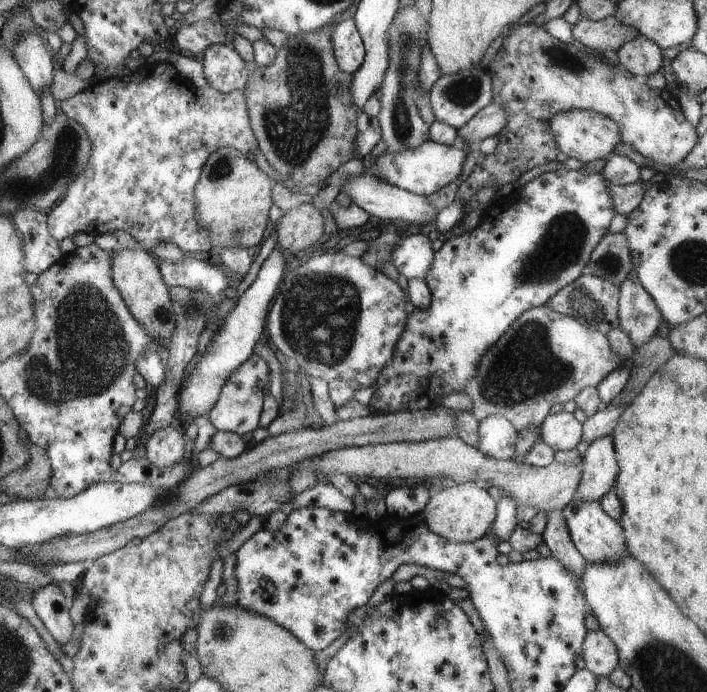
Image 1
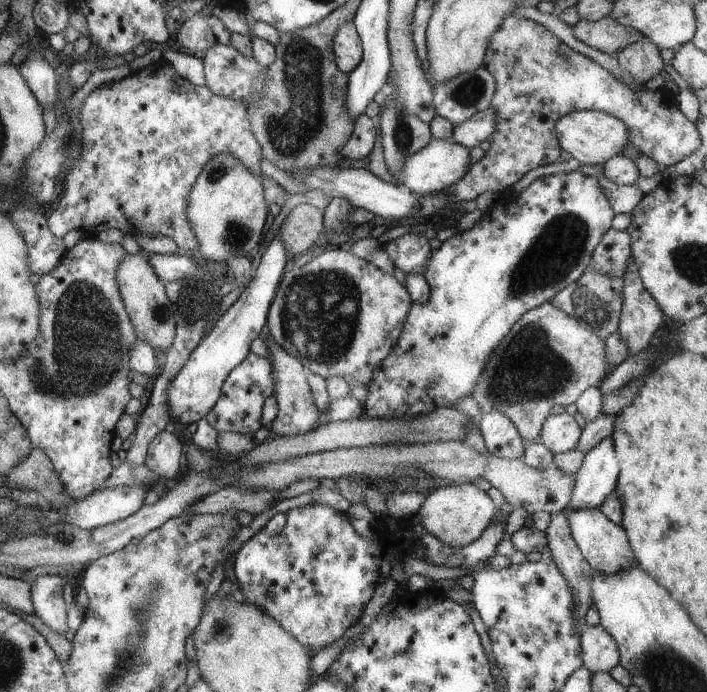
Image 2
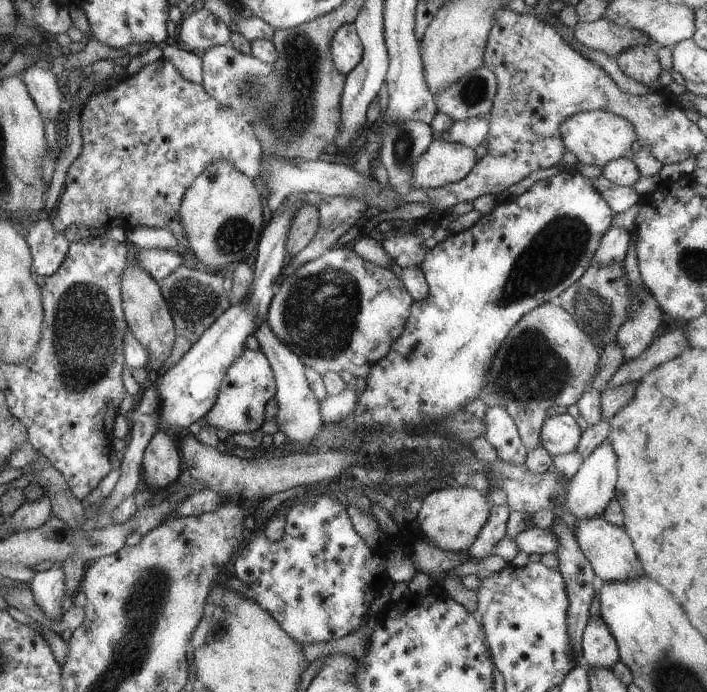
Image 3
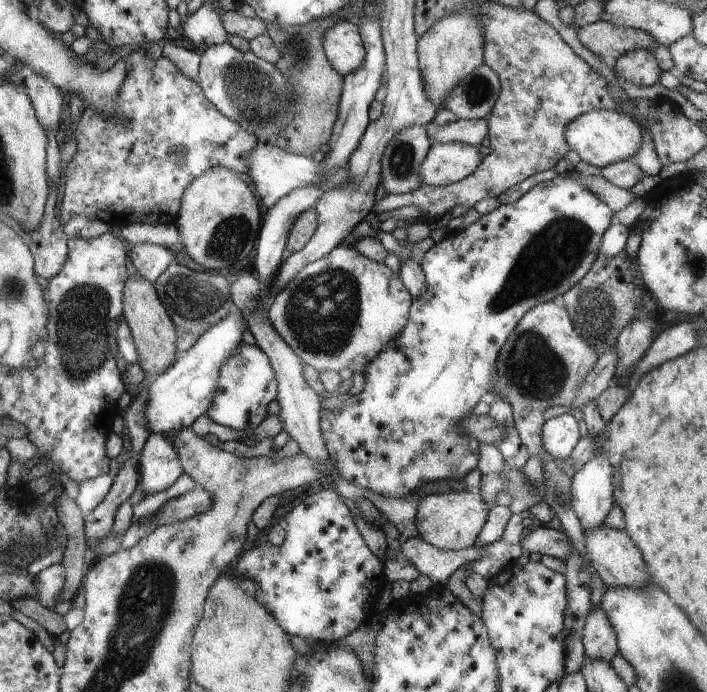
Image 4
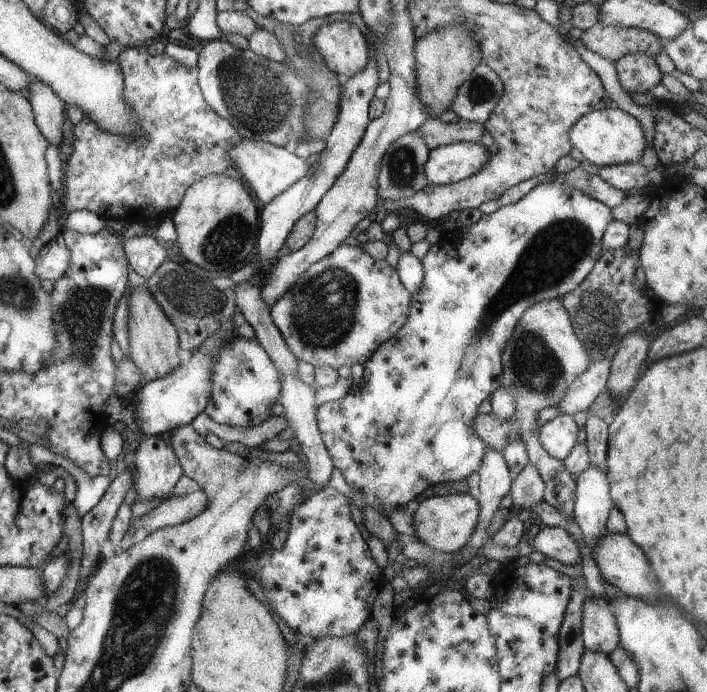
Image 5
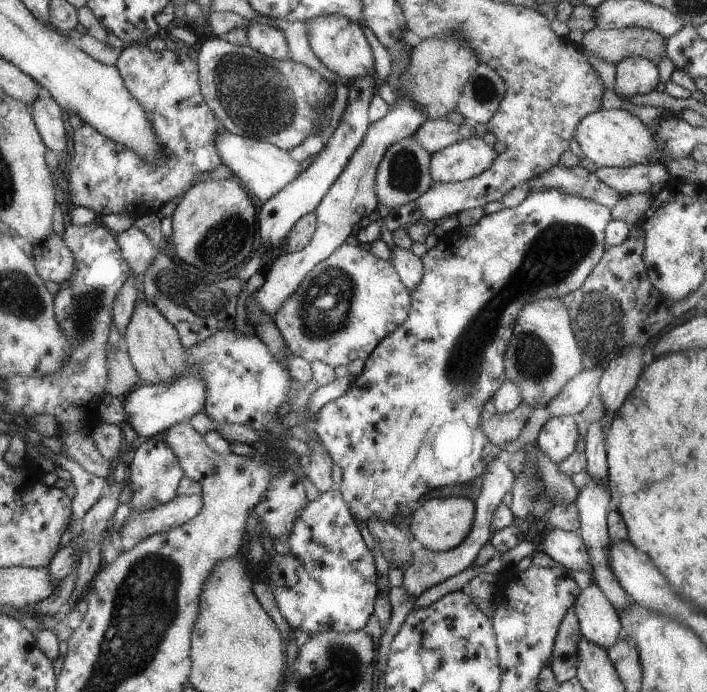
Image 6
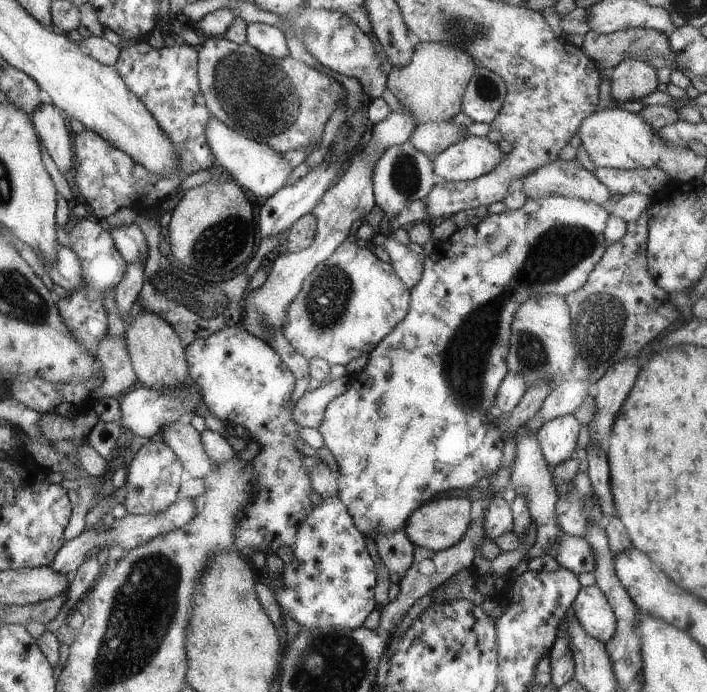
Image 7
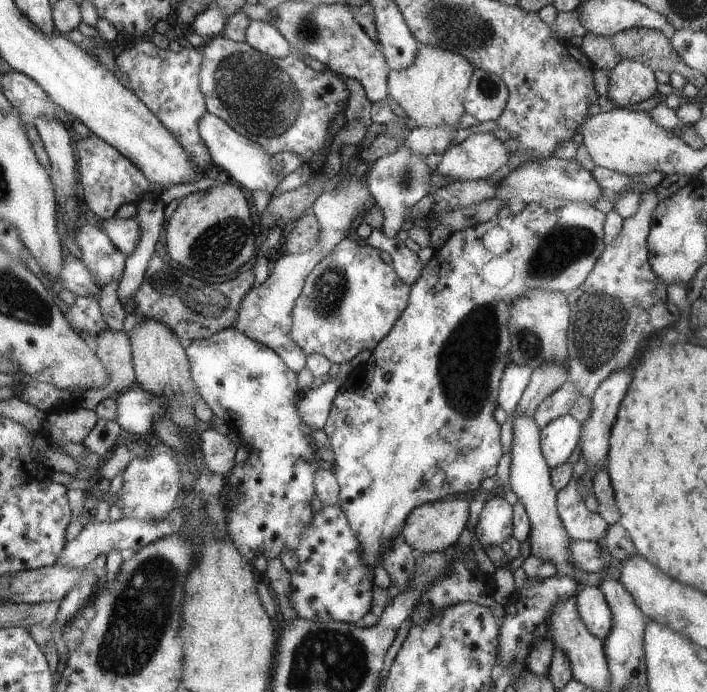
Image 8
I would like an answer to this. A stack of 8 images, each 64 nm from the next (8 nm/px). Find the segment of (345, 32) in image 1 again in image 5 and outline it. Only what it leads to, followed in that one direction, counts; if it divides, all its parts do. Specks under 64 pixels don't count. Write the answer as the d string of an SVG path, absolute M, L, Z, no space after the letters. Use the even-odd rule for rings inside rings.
M338 20L324 24L311 43L341 79L362 72L370 63L369 42L354 23Z

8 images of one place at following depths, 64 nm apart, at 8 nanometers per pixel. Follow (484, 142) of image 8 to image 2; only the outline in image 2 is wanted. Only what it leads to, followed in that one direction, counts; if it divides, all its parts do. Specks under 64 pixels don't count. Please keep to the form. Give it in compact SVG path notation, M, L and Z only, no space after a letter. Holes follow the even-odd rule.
M433 139L428 146L418 150L414 156L406 158L404 168L400 170L402 176L394 176L394 172L390 172L390 175L392 176L392 182L425 198L427 195L439 193L457 184L469 173L470 168L470 152L468 148L453 143L451 140Z

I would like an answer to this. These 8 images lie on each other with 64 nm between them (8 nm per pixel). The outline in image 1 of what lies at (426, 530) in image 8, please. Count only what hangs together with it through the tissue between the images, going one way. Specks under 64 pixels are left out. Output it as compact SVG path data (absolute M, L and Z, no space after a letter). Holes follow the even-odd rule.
M456 483L450 488L441 488L440 492L430 498L424 508L426 526L437 536L456 543L472 543L482 539L492 530L497 521L497 503L487 490L479 488L476 483Z

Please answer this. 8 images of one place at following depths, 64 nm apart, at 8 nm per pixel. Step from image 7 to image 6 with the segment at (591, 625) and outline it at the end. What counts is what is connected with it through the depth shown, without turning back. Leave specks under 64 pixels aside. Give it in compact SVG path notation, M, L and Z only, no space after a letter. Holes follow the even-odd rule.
M592 583L576 598L574 612L578 616L580 633L588 642L608 650L621 638L620 614L600 588Z

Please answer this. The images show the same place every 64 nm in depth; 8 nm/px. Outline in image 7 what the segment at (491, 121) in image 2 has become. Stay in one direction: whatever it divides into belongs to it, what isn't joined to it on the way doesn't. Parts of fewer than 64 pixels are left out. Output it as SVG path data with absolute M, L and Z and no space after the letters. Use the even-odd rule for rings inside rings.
M426 122L414 128L407 142L423 154L438 155L461 141L466 131L466 127L452 122Z

